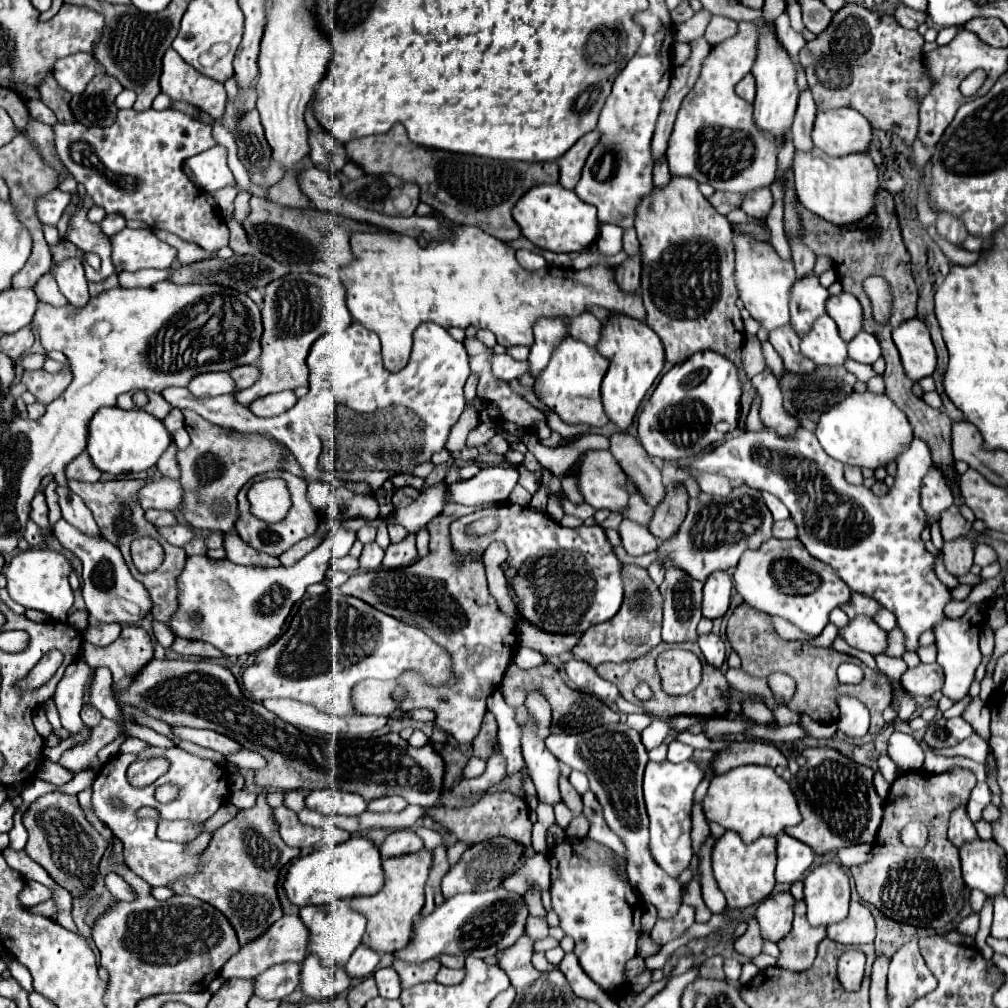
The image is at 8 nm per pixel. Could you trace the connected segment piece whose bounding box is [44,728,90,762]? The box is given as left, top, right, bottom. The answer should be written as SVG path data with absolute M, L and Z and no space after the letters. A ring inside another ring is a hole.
M84 728L78 736L74 736L74 738L68 738L68 740L62 740L58 746L54 747L44 747L44 756L48 758L48 760L52 760L52 762L58 762L58 758L68 750L68 748L72 748L74 744L80 744L82 740L86 740L88 738L88 728Z

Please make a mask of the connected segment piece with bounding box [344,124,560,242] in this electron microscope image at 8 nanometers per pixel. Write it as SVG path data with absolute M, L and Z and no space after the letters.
M396 124L380 136L366 136L346 142L348 158L366 174L396 174L406 182L420 186L420 200L456 224L478 226L480 230L500 238L516 240L520 228L512 218L512 208L524 192L538 184L556 184L560 170L556 162L492 162L490 158L472 158L470 154L440 154L440 150L424 150L412 146L404 126Z

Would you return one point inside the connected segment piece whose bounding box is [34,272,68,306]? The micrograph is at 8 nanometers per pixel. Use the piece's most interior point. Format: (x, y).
(46, 289)

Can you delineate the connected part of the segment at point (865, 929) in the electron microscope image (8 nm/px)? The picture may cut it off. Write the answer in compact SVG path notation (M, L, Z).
M850 902L850 912L842 922L828 926L828 938L834 942L874 942L874 916L862 902Z

